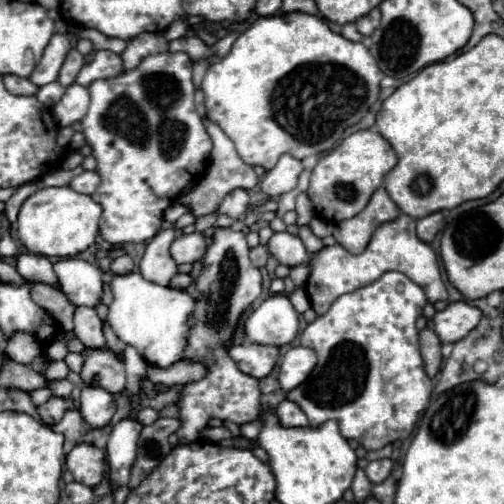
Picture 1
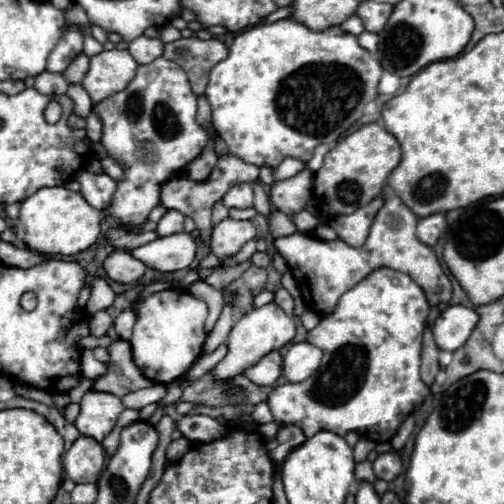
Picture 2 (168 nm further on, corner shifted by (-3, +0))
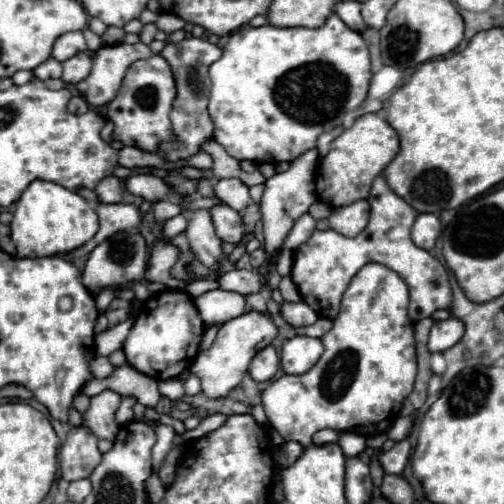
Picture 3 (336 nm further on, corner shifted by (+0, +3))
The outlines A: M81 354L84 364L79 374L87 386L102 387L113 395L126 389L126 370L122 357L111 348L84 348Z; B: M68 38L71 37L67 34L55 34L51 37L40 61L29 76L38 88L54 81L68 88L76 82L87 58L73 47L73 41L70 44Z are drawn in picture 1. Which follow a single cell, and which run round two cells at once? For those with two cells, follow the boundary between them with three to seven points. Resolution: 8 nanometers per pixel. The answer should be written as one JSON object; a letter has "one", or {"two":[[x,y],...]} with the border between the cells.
{"A":"one","B":{"two":[[72,46],[64,57],[57,74],[57,80]]}}

